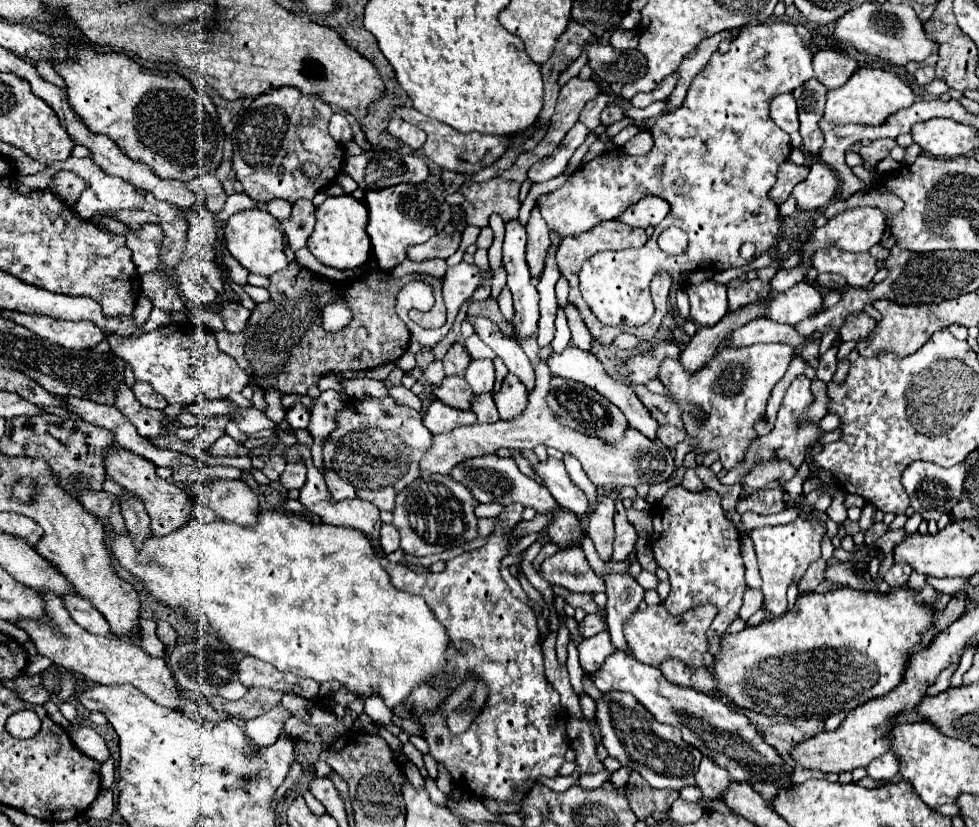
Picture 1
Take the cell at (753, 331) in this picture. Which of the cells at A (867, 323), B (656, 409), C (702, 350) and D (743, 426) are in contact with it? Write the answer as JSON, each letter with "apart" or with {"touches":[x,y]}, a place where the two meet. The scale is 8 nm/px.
{"A":"apart","B":"apart","C":{"touches":[742,325]},"D":{"touches":[760,343]}}

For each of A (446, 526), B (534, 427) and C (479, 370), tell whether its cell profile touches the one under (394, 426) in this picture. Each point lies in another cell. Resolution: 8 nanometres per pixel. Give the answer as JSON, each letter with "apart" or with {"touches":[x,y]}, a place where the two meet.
{"A":{"touches":[403,489]},"B":{"touches":[423,454]},"C":"apart"}

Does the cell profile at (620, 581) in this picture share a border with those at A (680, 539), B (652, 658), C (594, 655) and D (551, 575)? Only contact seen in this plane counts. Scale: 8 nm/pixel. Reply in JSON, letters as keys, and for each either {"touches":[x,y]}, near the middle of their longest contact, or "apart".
{"A":"apart","B":{"touches":[622,629]},"C":{"touches":[610,640]},"D":{"touches":[603,582]}}

